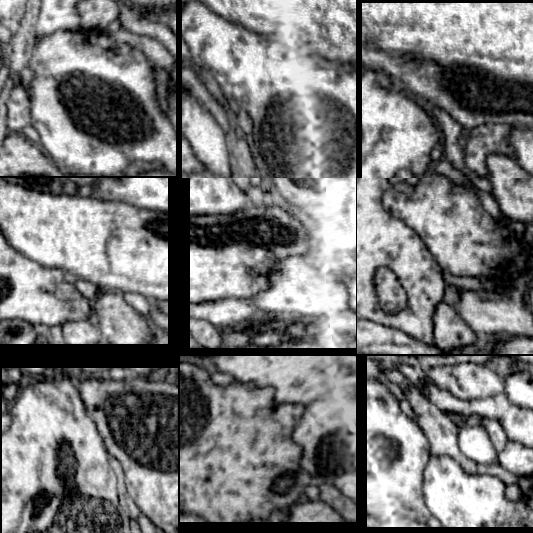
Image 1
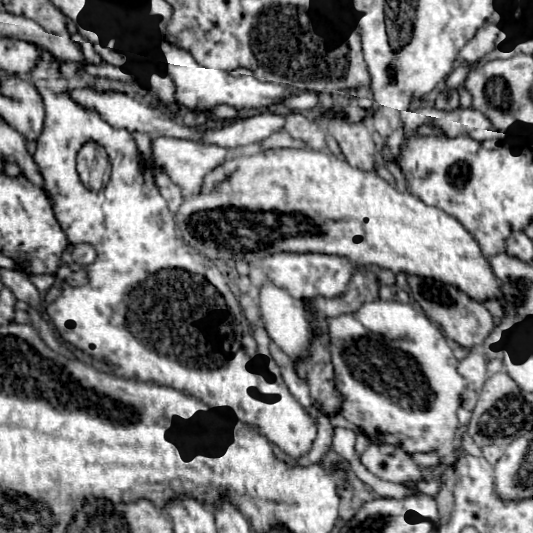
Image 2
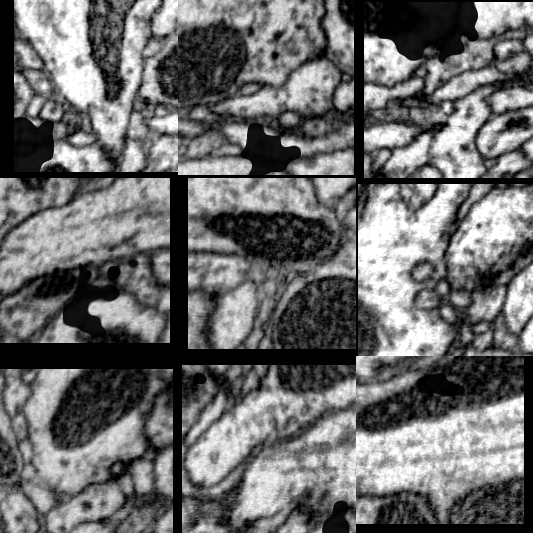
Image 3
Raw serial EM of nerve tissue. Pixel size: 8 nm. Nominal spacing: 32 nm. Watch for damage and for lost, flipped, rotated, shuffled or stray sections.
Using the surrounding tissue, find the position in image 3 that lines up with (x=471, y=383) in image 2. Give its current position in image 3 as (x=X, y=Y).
(x=19, y=408)

